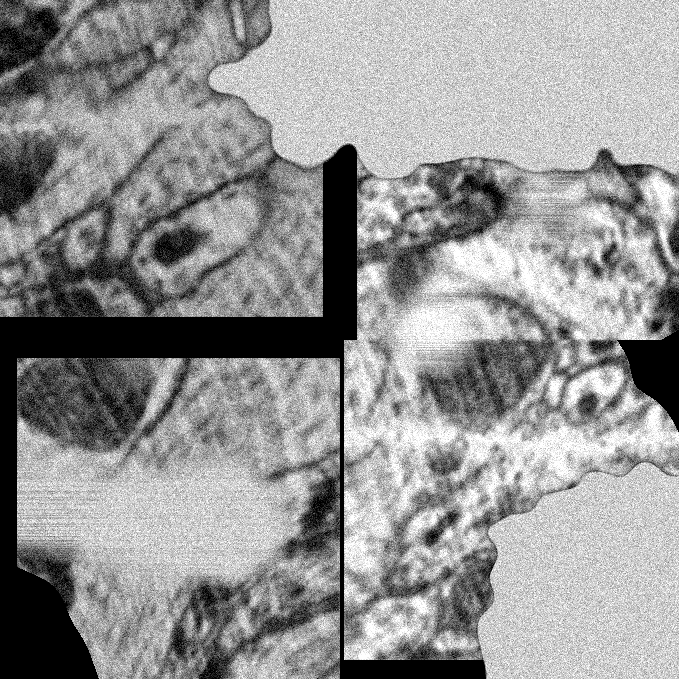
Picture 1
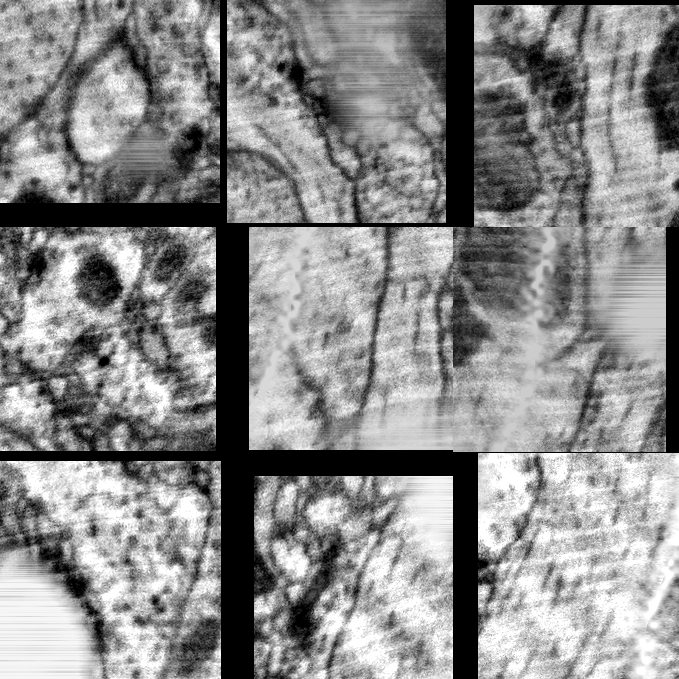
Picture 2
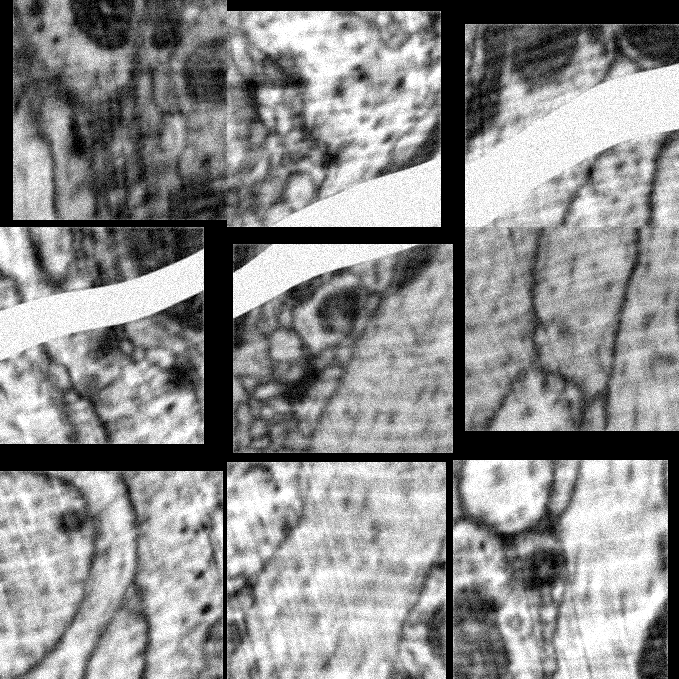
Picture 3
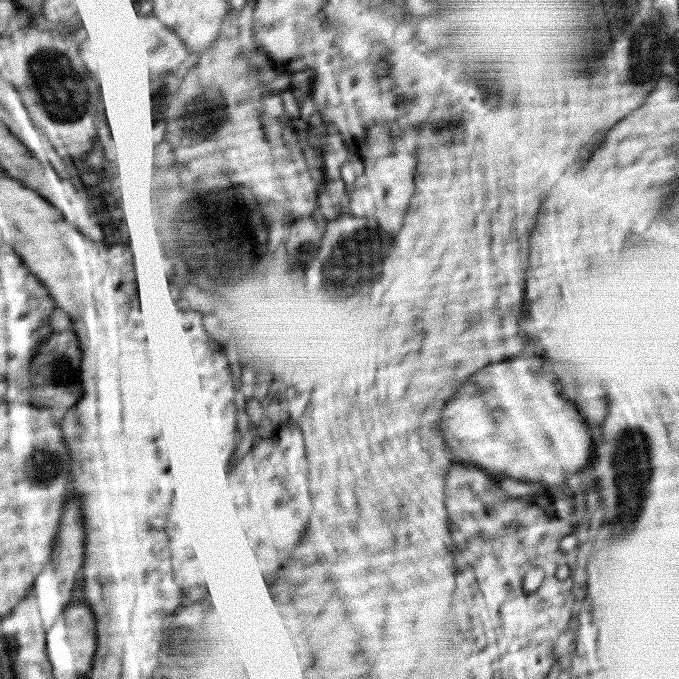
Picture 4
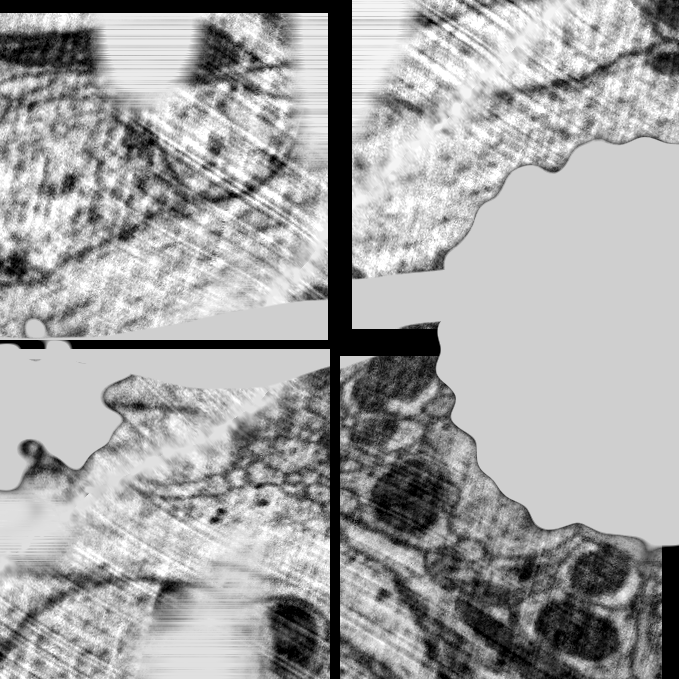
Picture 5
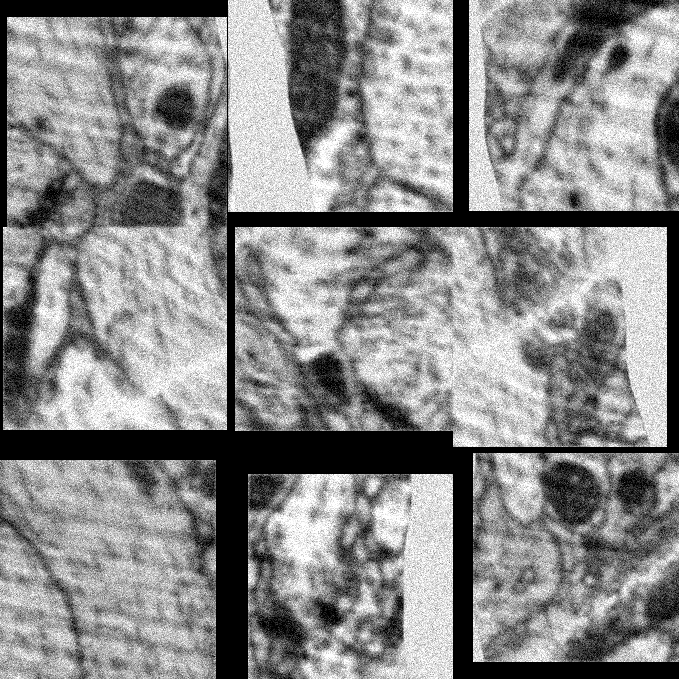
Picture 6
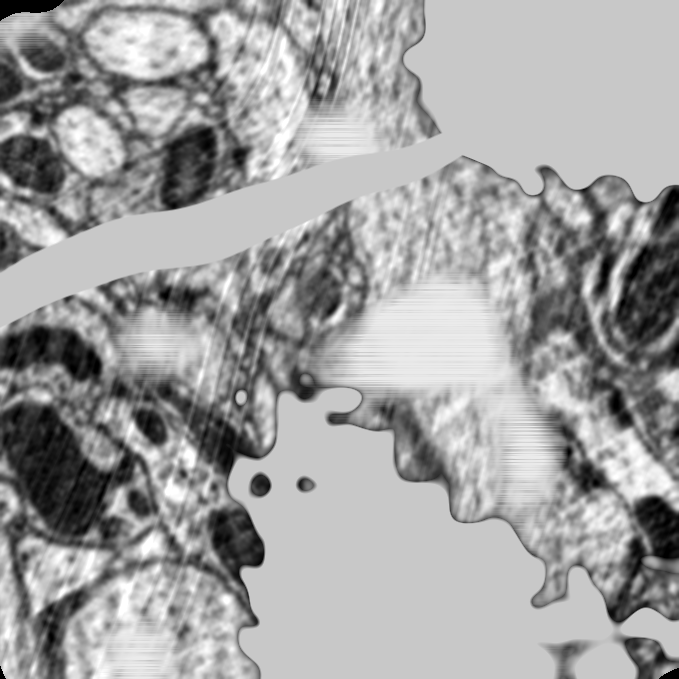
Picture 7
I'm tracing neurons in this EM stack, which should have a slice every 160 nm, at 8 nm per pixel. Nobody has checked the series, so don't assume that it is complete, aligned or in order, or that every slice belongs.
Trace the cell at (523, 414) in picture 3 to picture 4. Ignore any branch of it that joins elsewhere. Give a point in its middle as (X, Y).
(509, 426)

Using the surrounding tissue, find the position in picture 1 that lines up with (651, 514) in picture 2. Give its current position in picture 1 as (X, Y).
(180, 394)

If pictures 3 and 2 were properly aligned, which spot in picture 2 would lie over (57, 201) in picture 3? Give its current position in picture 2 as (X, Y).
(52, 416)

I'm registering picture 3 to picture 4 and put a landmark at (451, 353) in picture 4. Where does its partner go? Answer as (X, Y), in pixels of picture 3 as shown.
(488, 371)

